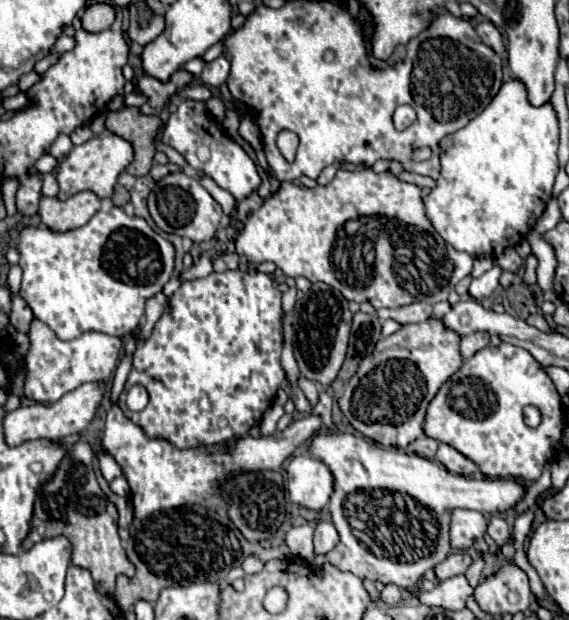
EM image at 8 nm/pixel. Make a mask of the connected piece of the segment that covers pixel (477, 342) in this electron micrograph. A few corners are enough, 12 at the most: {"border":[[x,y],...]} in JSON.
{"border":[[487,332],[461,338],[461,356],[471,358],[489,346]]}

